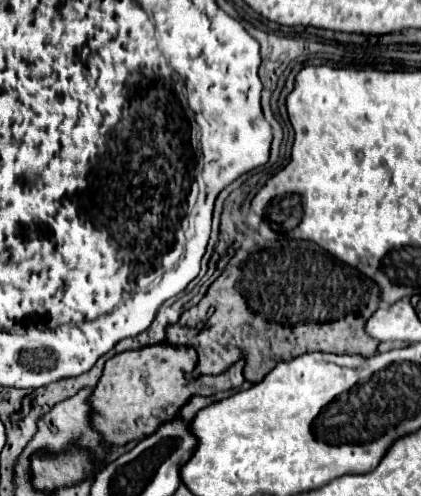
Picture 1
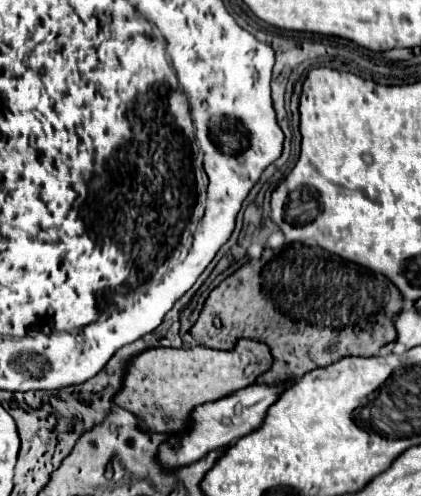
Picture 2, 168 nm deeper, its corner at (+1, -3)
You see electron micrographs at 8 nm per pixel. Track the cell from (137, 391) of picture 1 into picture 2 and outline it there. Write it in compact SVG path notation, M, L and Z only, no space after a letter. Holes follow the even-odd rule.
M241 339L233 351L215 351L207 347L191 347L191 349L149 349L137 355L129 367L123 381L123 389L115 395L115 405L133 411L141 419L143 431L157 433L179 433L191 425L191 409L223 399L239 389L245 389L257 381L257 375L265 373L271 367L271 353L265 343L253 339Z

